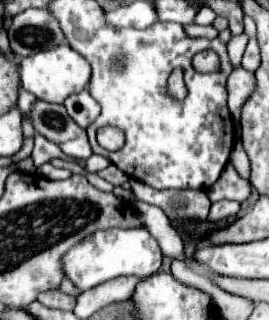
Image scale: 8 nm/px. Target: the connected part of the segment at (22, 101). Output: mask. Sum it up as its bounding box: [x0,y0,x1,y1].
[18,88,36,116]

